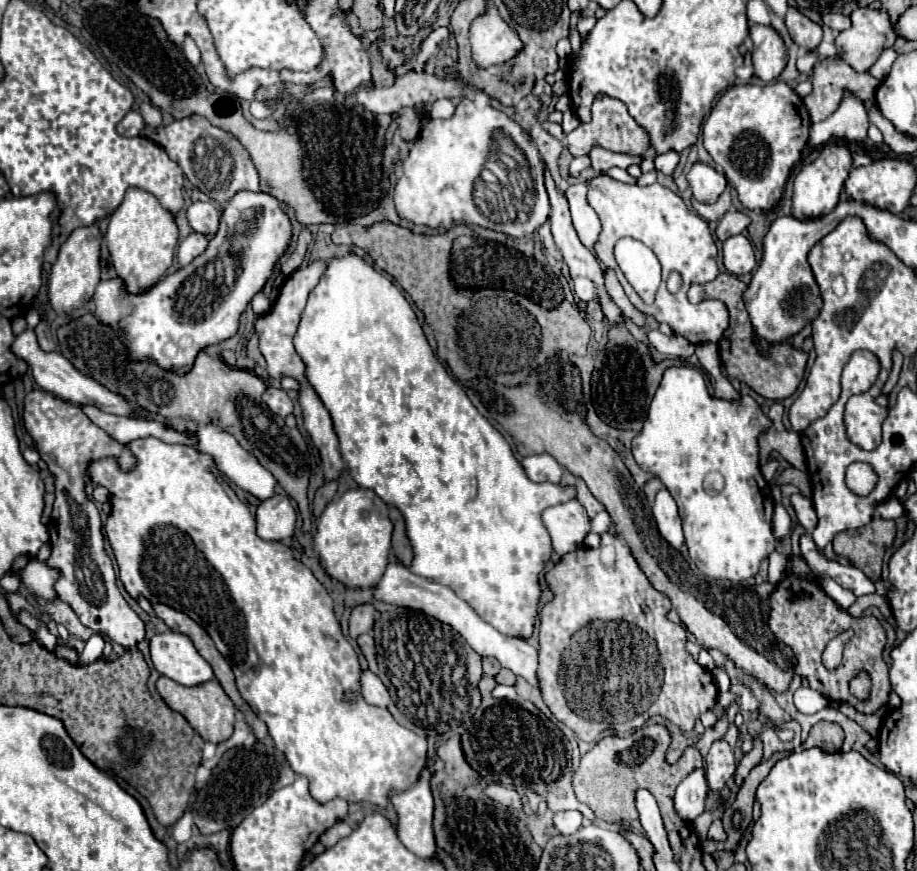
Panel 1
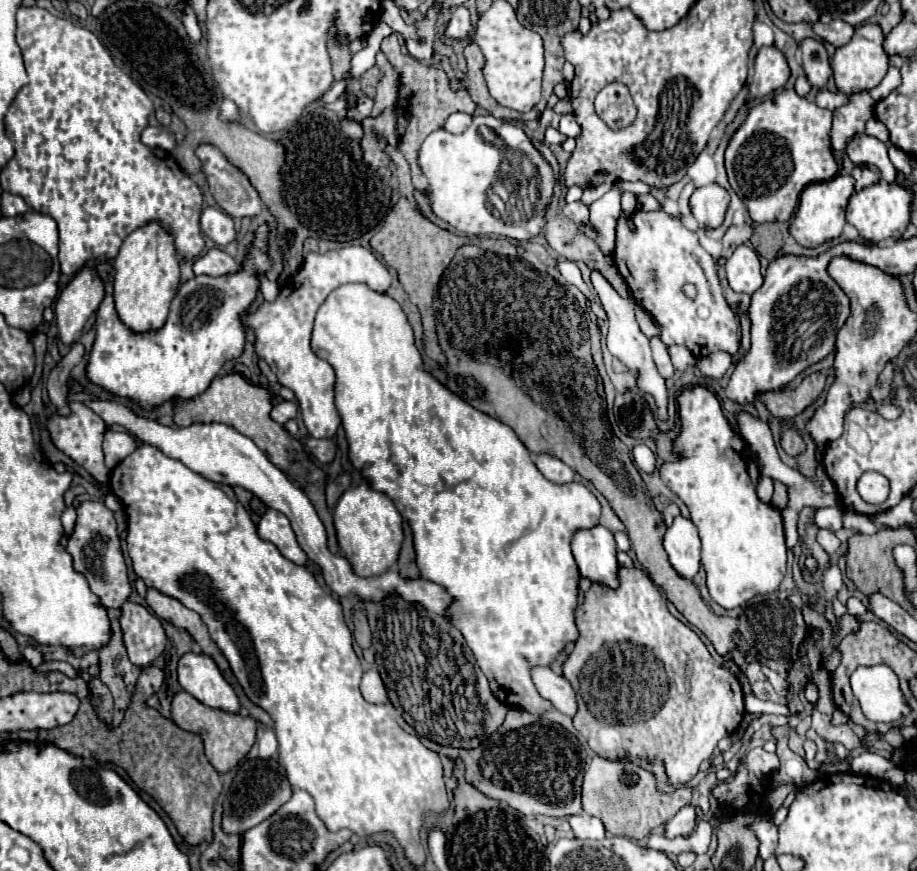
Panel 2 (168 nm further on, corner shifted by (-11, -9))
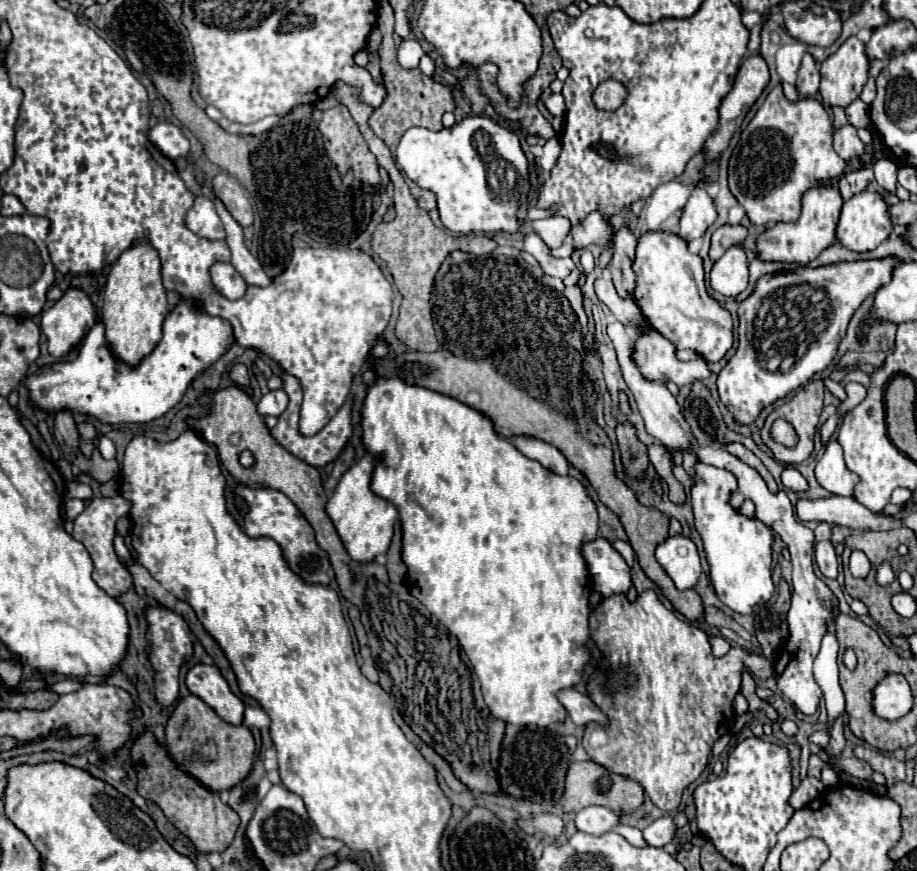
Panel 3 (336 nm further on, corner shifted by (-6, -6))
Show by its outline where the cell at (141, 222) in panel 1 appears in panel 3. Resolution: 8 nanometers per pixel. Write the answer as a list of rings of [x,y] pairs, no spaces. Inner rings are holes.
[[[145,241],[135,243],[113,263],[103,295],[101,319],[105,325],[105,339],[113,355],[125,365],[137,367],[161,341],[161,329],[167,313],[169,305],[161,281],[161,261],[157,257],[157,251]]]

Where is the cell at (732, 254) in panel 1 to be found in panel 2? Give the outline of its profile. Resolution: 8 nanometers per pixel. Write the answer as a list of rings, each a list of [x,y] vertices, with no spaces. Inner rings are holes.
[[[746,244],[738,246],[726,262],[726,276],[734,292],[752,294],[758,290],[762,286],[762,274],[756,250]]]

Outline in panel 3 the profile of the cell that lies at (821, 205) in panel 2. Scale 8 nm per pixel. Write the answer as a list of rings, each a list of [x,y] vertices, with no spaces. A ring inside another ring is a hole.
[[[815,187],[809,189],[803,197],[803,213],[793,223],[775,223],[773,229],[767,229],[757,239],[757,257],[761,261],[781,261],[781,263],[799,263],[807,265],[813,261],[827,245],[835,241],[835,227],[841,213],[841,193],[833,187]]]

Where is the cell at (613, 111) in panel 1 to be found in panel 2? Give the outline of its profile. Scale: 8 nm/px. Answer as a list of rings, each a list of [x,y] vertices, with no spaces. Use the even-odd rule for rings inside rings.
[[[608,84],[596,96],[596,114],[612,130],[620,130],[636,120],[636,106],[624,84]]]

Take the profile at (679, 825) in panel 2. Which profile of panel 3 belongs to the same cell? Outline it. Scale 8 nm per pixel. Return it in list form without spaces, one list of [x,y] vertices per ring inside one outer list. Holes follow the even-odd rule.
[[[669,815],[661,817],[659,821],[655,821],[653,825],[649,825],[649,827],[643,829],[643,839],[651,847],[663,847],[673,837],[675,837],[675,821]]]

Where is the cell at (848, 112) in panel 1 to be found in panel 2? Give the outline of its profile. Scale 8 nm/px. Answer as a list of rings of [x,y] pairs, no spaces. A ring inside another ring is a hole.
[[[856,134],[852,136],[852,140],[846,144],[846,156],[854,162],[854,164],[872,164],[880,170],[882,180],[886,182],[894,182],[896,178],[896,168],[892,166],[892,162],[888,160],[888,152],[886,152],[886,144],[880,142],[874,136],[864,134]]]

